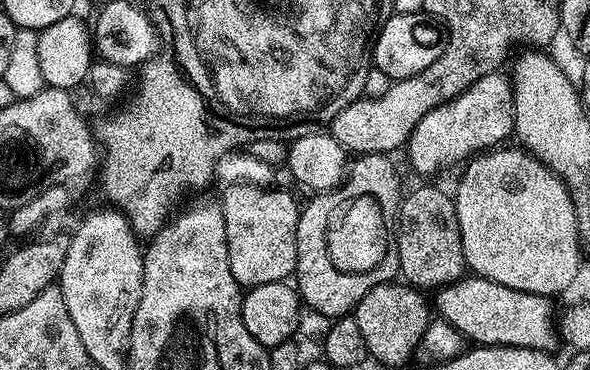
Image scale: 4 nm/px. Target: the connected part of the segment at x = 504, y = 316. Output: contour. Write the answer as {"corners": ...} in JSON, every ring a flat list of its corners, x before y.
{"corners":[[466,276,449,286,440,287,437,296,437,306,435,302,436,313,444,318,447,324,456,328,462,339,469,341,470,338,473,341,470,343,487,346,526,346,532,350,546,352,556,351,556,346,559,346,559,334,555,329,555,310,553,314,552,308,549,307,550,299,544,294,519,292,515,288,495,284,486,278]]}

